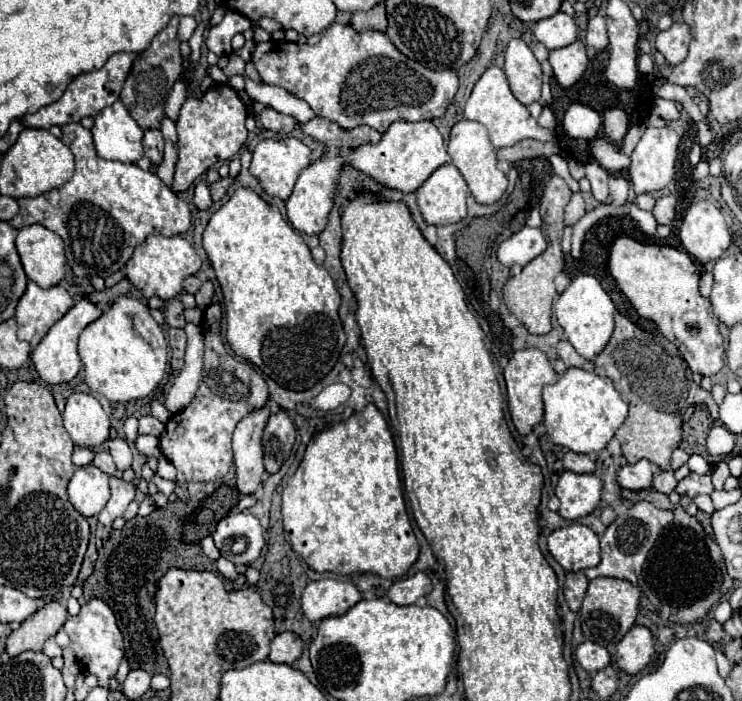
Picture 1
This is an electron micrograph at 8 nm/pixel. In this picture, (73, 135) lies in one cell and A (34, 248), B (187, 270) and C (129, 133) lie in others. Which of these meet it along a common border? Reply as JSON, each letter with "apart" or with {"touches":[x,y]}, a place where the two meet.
{"A":{"touches":[55,233]},"B":{"touches":[145,239]},"C":{"touches":[102,157]}}

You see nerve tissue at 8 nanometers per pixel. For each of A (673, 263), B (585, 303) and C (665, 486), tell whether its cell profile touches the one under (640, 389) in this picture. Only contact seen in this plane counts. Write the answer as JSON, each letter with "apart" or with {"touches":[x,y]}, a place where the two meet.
{"A":{"touches":[678,349]},"B":{"touches":[605,344]},"C":{"touches":[663,470]}}

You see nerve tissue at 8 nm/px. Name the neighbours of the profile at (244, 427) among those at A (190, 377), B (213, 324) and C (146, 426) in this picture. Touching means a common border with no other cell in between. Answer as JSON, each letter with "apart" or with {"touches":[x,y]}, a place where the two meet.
{"A":"apart","B":{"touches":[233,432]},"C":"apart"}

